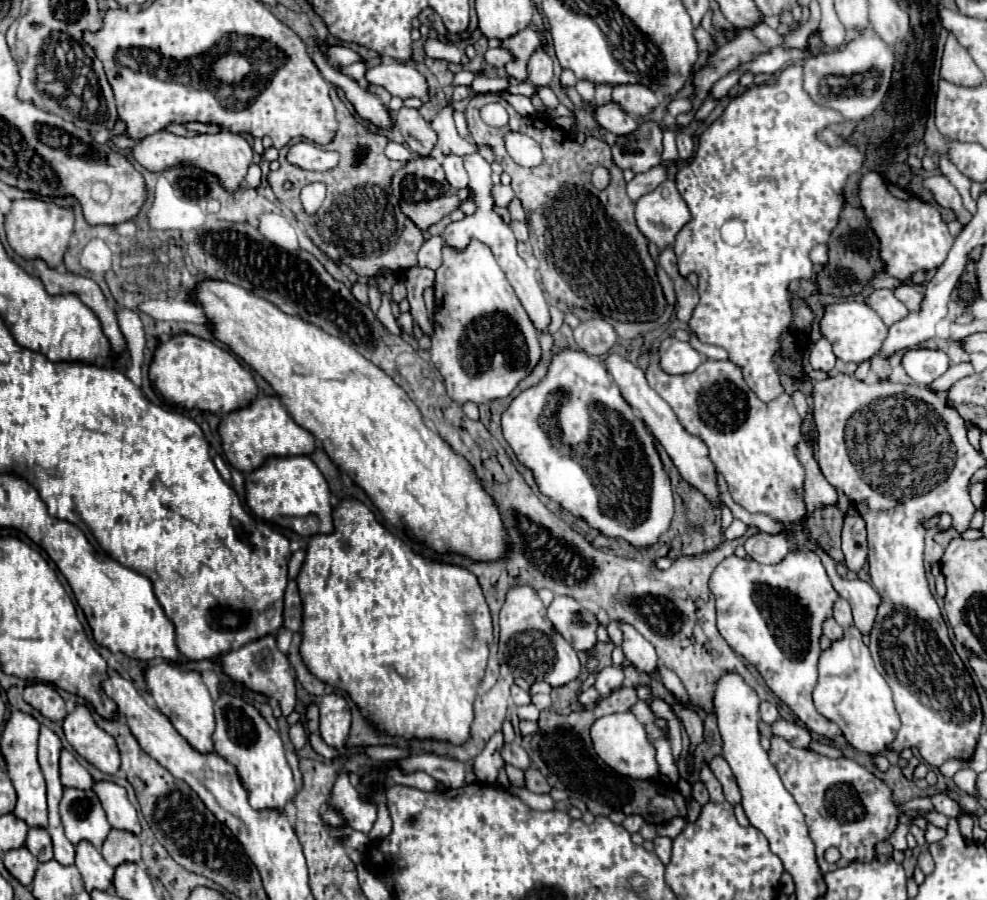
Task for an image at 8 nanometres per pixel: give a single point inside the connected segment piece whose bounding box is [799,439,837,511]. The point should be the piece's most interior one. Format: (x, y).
(818, 493)

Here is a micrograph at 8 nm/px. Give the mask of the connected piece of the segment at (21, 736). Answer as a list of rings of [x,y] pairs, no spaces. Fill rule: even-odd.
[[[13,711],[3,735],[1,735],[1,753],[7,761],[9,777],[13,779],[13,787],[17,791],[15,815],[23,819],[29,827],[45,827],[47,825],[47,799],[45,799],[45,779],[37,763],[37,737],[39,737],[39,721],[23,711]]]

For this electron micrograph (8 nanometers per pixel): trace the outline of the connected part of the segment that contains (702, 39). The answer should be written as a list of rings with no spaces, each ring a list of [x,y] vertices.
[[[697,27],[697,29],[695,29],[695,39],[697,39],[701,51],[709,51],[709,53],[715,51],[715,47],[711,47],[711,45],[713,45],[713,37],[711,37],[703,27]]]

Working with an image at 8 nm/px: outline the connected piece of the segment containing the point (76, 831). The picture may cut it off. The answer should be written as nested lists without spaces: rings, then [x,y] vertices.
[[[67,787],[63,791],[59,811],[61,811],[65,835],[73,845],[87,839],[95,847],[101,847],[105,837],[111,831],[105,811],[93,791],[81,791],[81,789]]]

